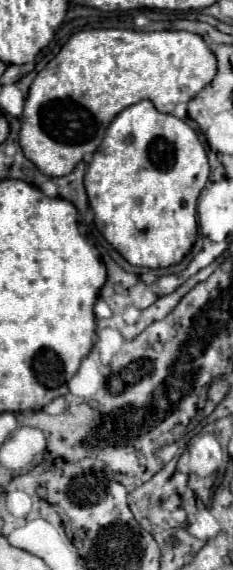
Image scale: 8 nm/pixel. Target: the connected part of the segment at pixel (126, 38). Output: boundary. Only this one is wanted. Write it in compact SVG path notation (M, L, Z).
M118 28L76 32L46 64L46 68L36 74L30 86L24 114L20 118L20 148L42 174L52 178L66 176L84 158L84 154L98 150L106 128L118 112L140 100L150 100L158 112L172 114L174 106L192 100L214 78L214 72L216 60L210 46L202 40L202 36L192 32L140 32Z

